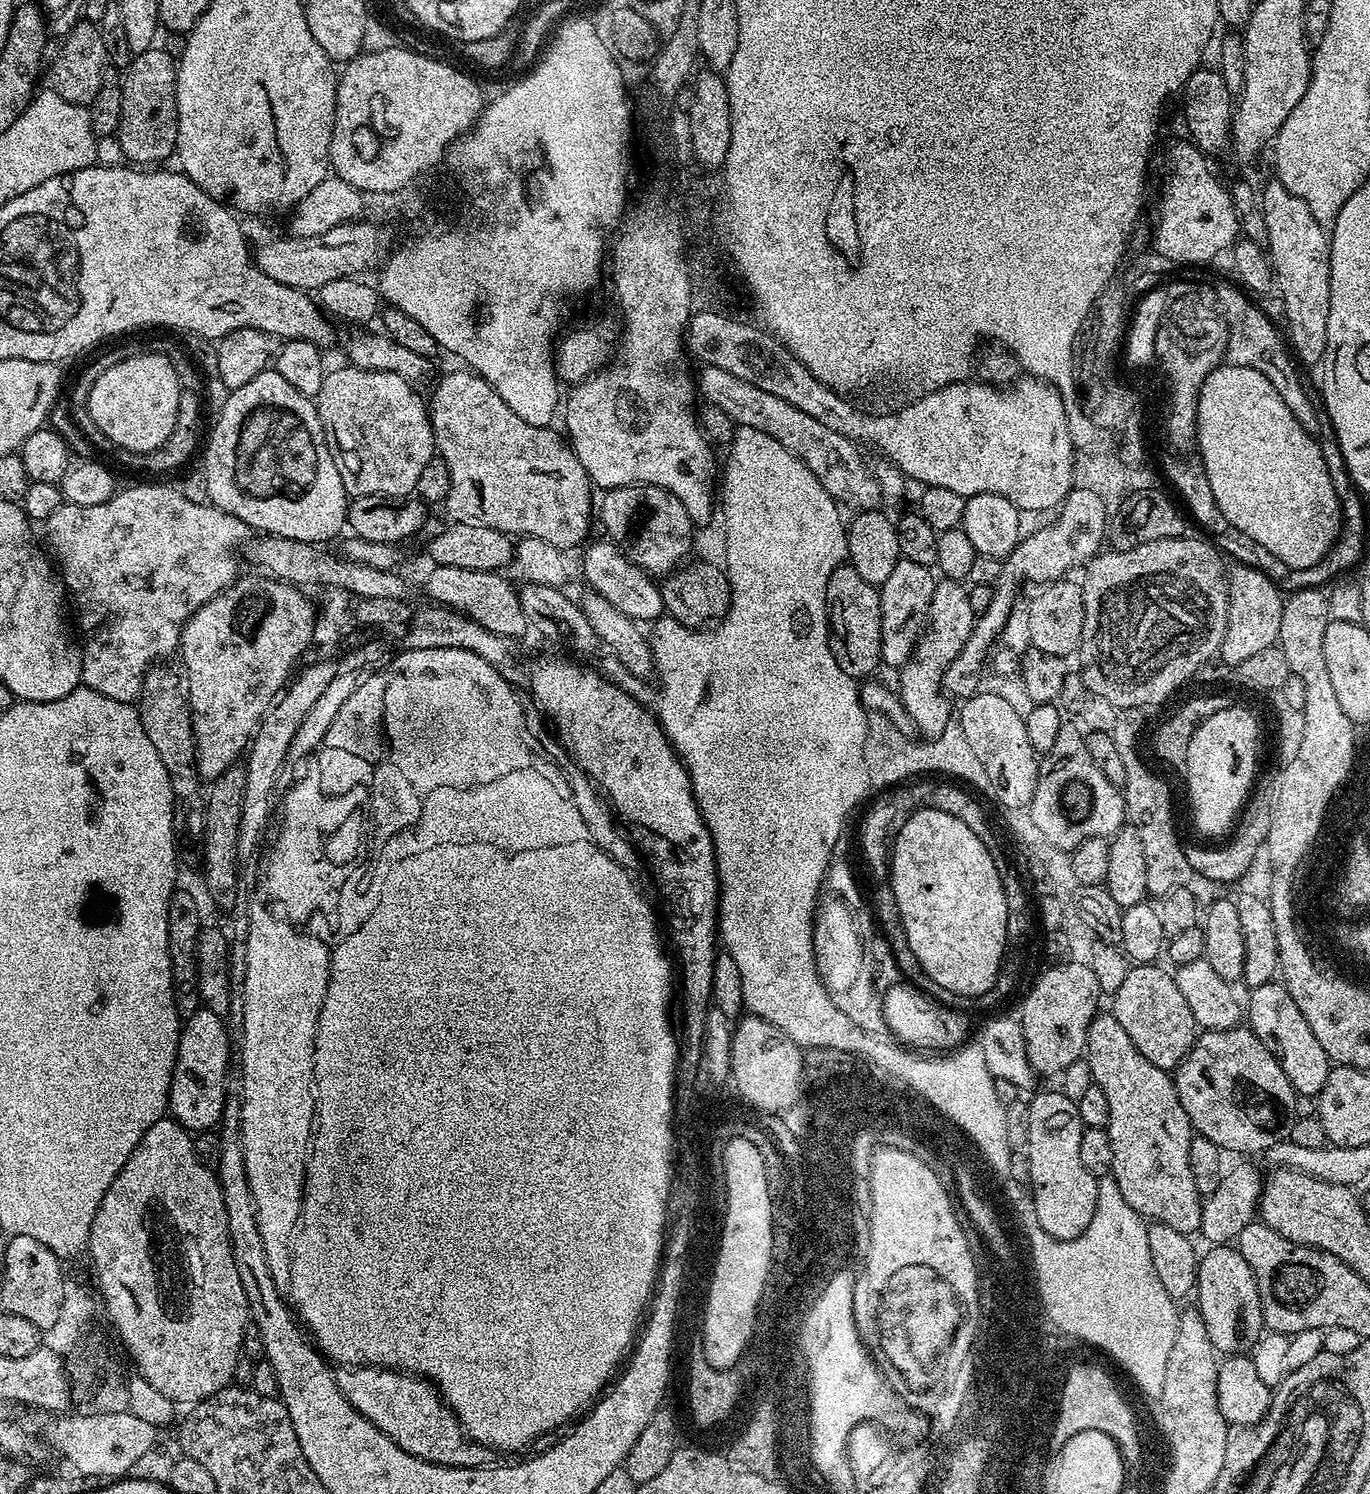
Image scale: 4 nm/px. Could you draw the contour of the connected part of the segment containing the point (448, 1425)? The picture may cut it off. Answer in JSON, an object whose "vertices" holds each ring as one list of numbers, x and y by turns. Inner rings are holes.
{"vertices":[[341,1364,334,1375,346,1402,350,1402,362,1418,374,1422,390,1442,402,1446,406,1454,447,1468,497,1467,496,1449,470,1439,439,1388,424,1377,390,1368,370,1368,365,1364]]}

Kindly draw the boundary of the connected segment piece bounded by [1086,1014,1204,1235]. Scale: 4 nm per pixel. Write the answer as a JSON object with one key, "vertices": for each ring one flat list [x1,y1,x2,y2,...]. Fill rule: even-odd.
{"vertices":[[1098,1014,1090,1022,1086,1059,1093,1084,1100,1087,1102,1094,1106,1094,1106,1102,1110,1106,1107,1127,1113,1147,1110,1175,1117,1182,1123,1198,1146,1220,1171,1226,1179,1233,1197,1233,1200,1229,1204,1200,1190,1173,1189,1144,1194,1129,1182,1104,1178,1102,1173,1077,1165,1069,1154,1066,1154,1062,1150,1062,1140,1053,1138,1046,1130,1042,1130,1034,1126,1034,1126,1030,1118,1026,1111,1014]]}

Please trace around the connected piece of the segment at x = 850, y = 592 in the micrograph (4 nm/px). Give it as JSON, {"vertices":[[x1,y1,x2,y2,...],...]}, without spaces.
{"vertices":[[845,562,834,570,834,574,830,574,826,586,826,602,828,603,830,643,838,666,842,666,842,670,846,670,846,674,857,682,871,677,873,675,871,672,876,667,881,667,882,664,880,658,880,593,877,585,866,582,866,578,862,578,862,574,858,574,858,570,854,570,851,563]]}

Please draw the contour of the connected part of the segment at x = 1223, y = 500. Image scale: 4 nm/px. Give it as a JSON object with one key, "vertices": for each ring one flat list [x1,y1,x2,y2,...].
{"vertices":[[1229,363,1222,366,1222,368,1213,367,1205,378,1204,385,1200,388,1196,422,1198,457,1204,465,1205,474,1209,478,1218,508,1225,515,1229,529,1236,529,1242,534,1248,535,1259,546,1264,546,1270,554,1274,554,1276,558,1280,559,1288,569,1302,568,1322,562,1328,555,1328,551,1335,546,1336,540,1340,538,1341,515,1338,494,1334,494,1334,482,1330,482,1330,470,1326,470,1326,462,1317,437,1299,424,1299,418,1291,412,1289,406,1286,406,1286,402,1283,401,1282,392,1271,385,1270,379,1266,378,1264,373]]}

